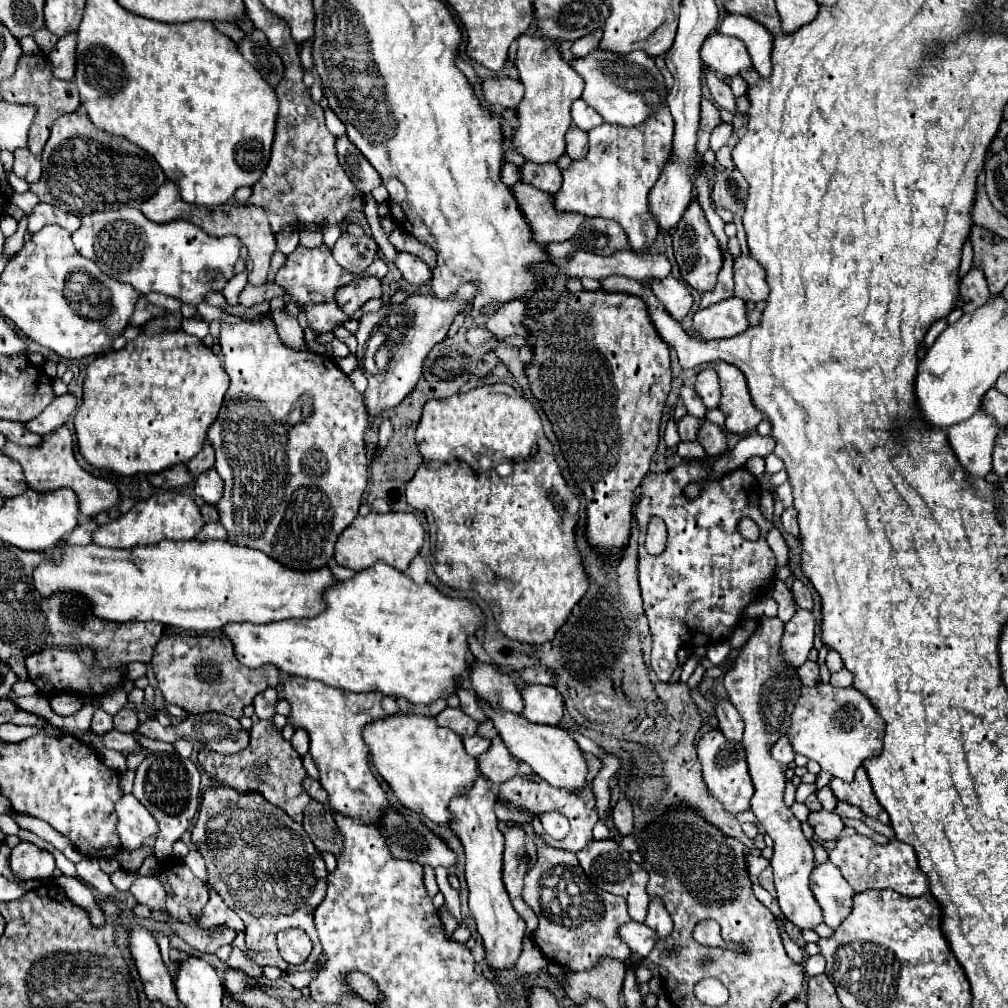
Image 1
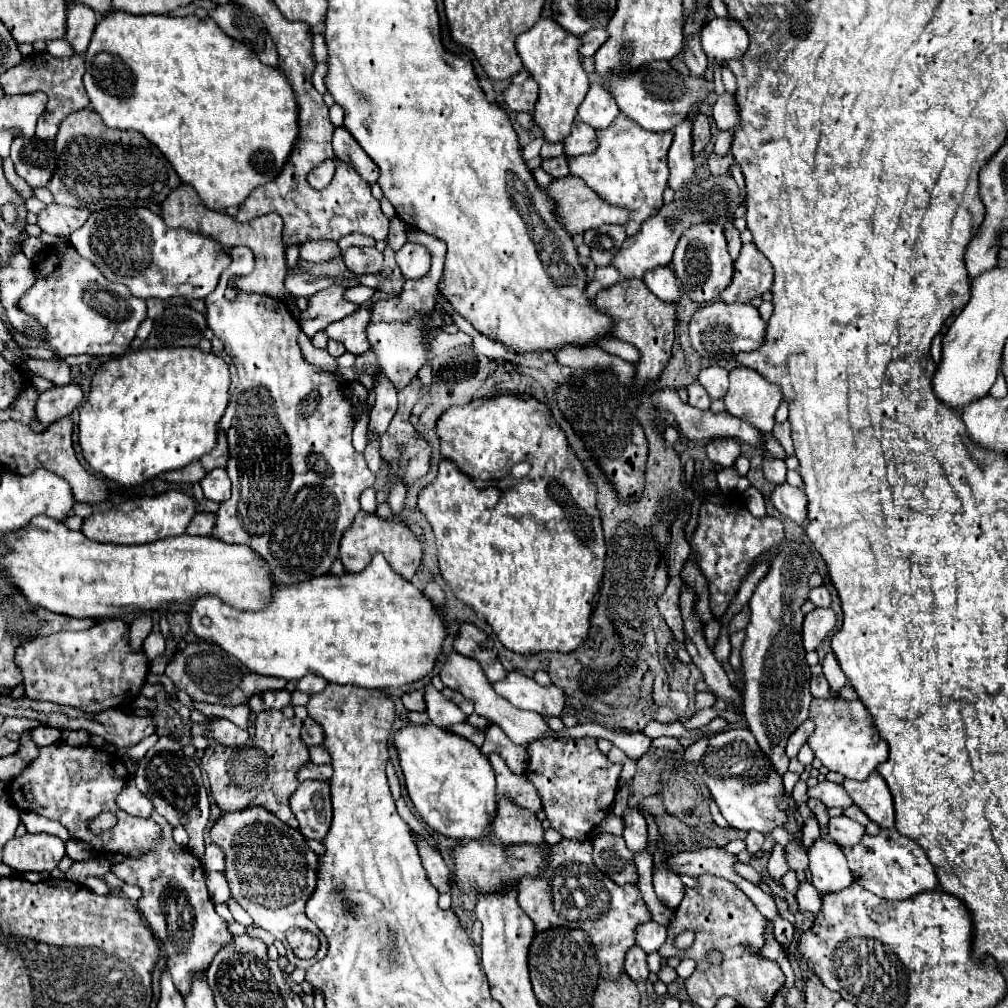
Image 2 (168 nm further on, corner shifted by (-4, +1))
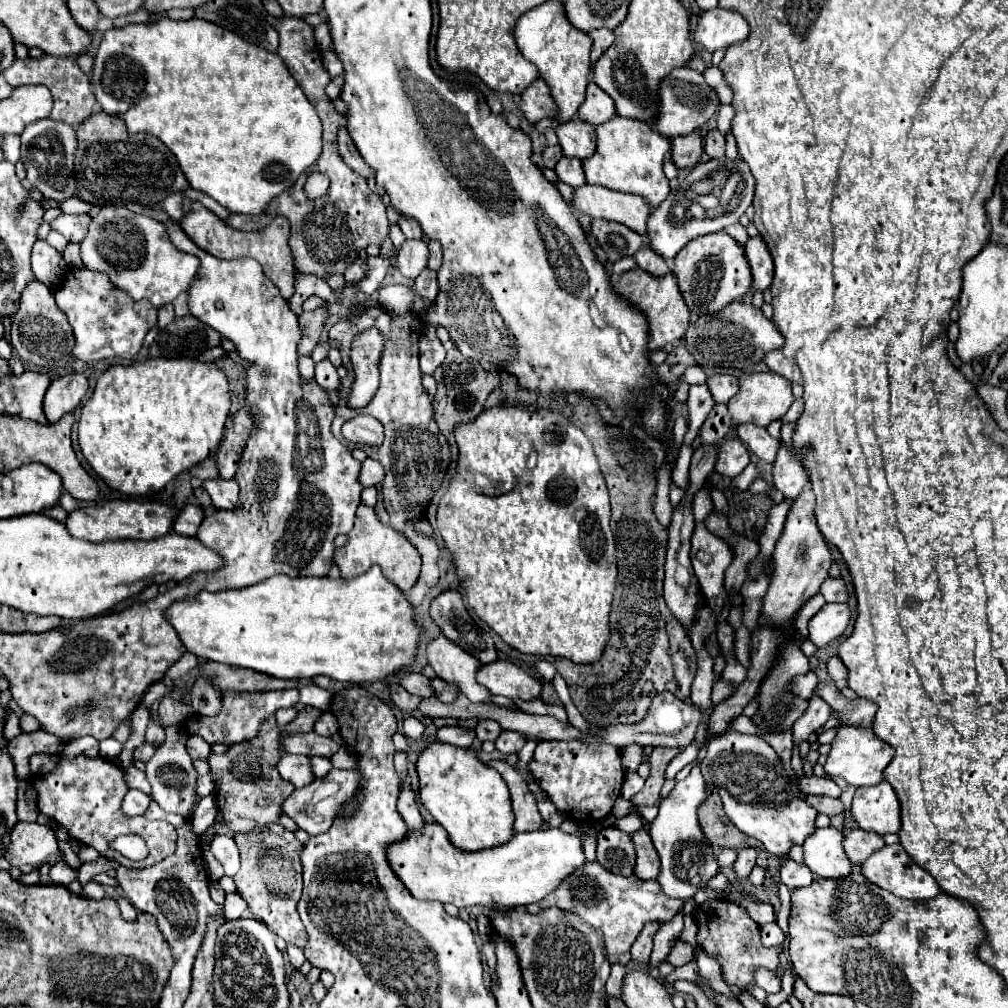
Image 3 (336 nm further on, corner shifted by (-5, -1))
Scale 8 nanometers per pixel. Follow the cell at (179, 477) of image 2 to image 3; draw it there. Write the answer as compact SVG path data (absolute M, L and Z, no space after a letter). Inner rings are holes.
M208 457L208 459L202 461L200 465L192 467L190 473L192 473L194 477L200 477L202 481L204 481L204 479L216 479L216 477L220 477L220 475L218 475L218 469L216 469L216 461L214 461L214 457Z

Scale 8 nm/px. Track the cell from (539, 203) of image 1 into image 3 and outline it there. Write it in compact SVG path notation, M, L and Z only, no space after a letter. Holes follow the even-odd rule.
M582 185L574 191L574 207L588 213L592 219L618 221L640 235L646 235L646 221L652 207L644 197L632 193L610 191L600 185Z

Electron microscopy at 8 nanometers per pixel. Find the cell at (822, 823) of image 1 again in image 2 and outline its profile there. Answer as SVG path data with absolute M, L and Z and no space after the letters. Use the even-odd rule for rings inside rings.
M841 815L841 817L833 817L829 819L829 837L839 845L839 847L851 847L855 845L863 833L865 833L865 827L859 825L857 821Z

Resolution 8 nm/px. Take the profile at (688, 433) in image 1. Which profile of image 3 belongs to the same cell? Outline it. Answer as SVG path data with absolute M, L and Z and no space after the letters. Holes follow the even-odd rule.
M744 423L744 425L738 425L736 427L738 431L738 437L742 443L748 445L748 449L758 457L758 459L764 459L768 463L772 463L776 459L776 453L778 453L778 445L780 441L770 437L770 433L764 429L764 427L756 427L752 423Z

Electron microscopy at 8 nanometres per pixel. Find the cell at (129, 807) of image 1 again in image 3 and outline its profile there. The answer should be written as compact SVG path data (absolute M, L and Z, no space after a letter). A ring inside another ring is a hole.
M130 789L124 797L124 803L122 803L122 811L128 815L128 817L134 817L134 815L142 815L146 809L148 809L148 803L150 803L150 797L138 789Z

